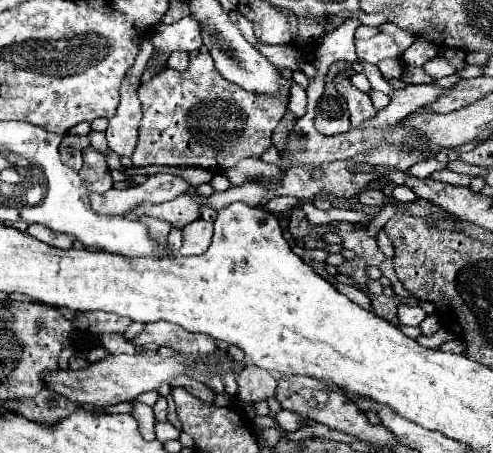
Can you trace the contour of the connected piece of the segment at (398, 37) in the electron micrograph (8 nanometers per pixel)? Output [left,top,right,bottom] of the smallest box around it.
[380,22,416,48]

